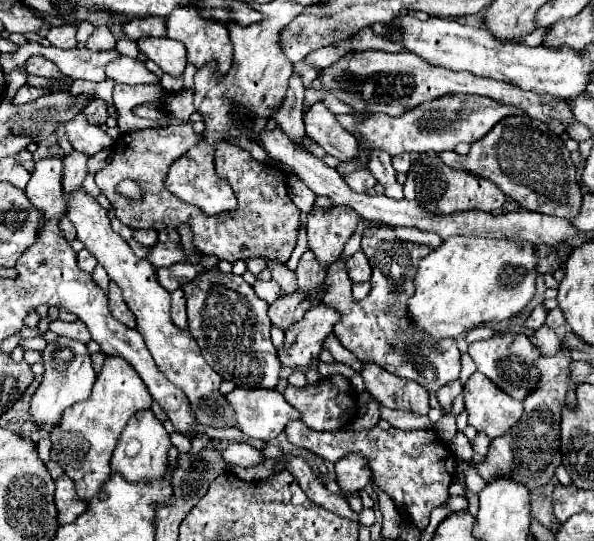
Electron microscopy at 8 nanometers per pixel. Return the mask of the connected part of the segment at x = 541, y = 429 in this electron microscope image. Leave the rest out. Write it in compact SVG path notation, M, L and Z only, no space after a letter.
M560 345L556 355L542 355L536 361L542 377L538 387L524 401L524 415L514 425L512 431L494 439L490 443L490 451L486 455L486 463L478 465L478 473L488 481L494 475L510 475L514 481L522 481L528 489L542 487L550 481L556 467L562 463L560 455L560 411L568 397L568 381L570 381L570 349Z

